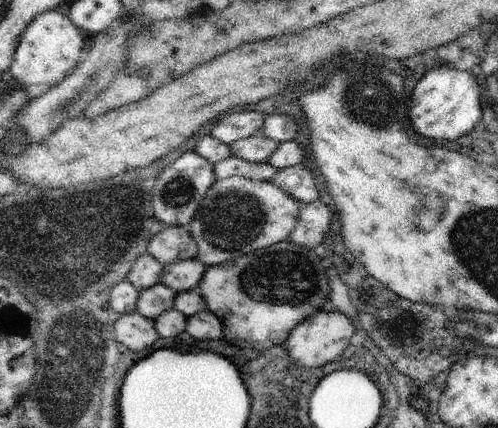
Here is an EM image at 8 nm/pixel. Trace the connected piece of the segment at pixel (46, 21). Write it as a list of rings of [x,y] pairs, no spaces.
[[[48,11],[38,15],[21,34],[18,46],[14,51],[8,70],[22,89],[50,89],[64,82],[80,64],[83,56],[81,52],[88,44],[89,38],[62,12]]]

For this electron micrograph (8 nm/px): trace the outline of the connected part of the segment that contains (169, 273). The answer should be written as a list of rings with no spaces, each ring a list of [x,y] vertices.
[[[198,259],[165,265],[161,282],[175,293],[197,289],[208,267]]]

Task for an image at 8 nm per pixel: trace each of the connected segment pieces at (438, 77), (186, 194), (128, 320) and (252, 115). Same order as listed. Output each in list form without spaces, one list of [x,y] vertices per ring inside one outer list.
[[[446,65],[428,71],[423,77],[414,80],[410,84],[409,90],[412,102],[410,110],[410,120],[414,126],[414,132],[420,134],[422,138],[438,138],[438,140],[458,140],[482,118],[480,110],[480,91],[479,87],[471,74],[470,70],[459,71],[451,69]]]
[[[194,149],[184,152],[174,162],[166,164],[160,169],[154,190],[152,190],[152,202],[154,216],[170,227],[185,227],[192,220],[198,210],[200,202],[206,196],[215,178],[214,164]]]
[[[137,310],[121,315],[115,324],[115,339],[132,352],[150,348],[160,337],[155,321],[142,316]]]
[[[242,111],[226,114],[220,118],[218,126],[211,130],[214,138],[231,145],[234,141],[252,136],[261,130],[268,113]]]

